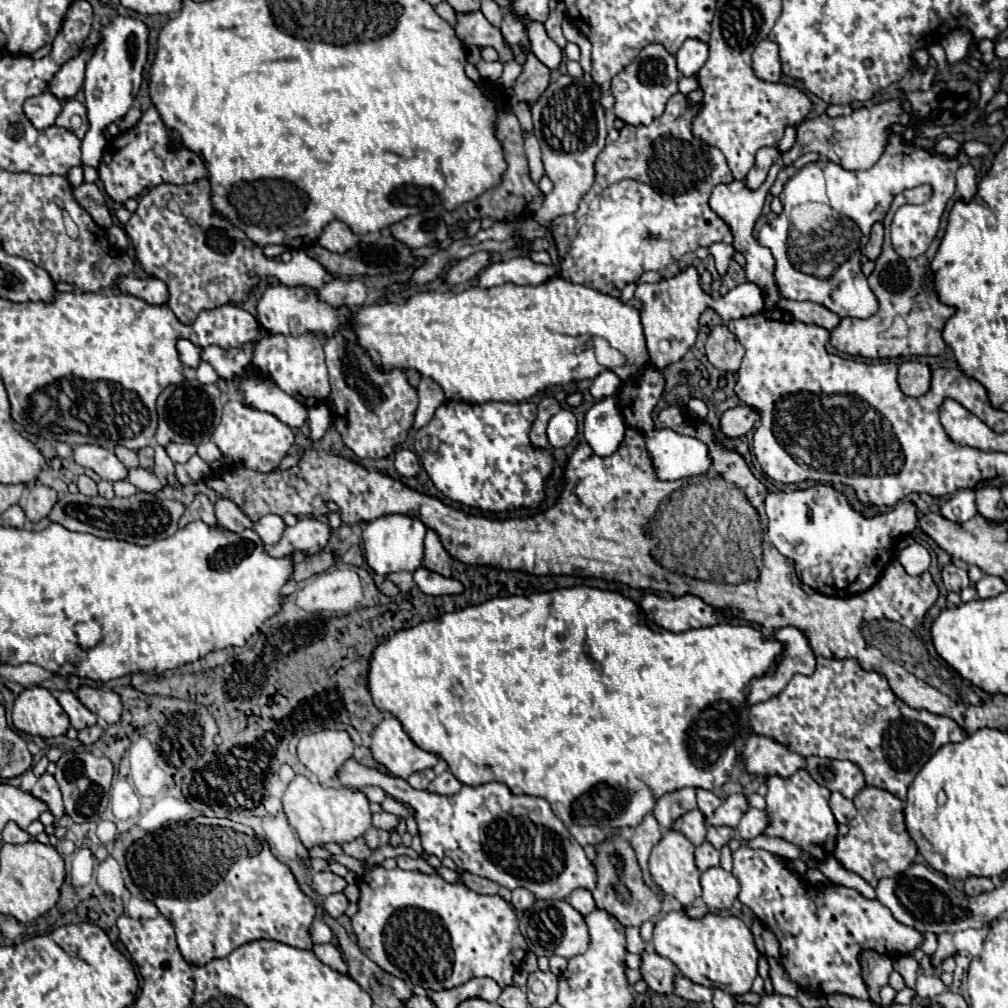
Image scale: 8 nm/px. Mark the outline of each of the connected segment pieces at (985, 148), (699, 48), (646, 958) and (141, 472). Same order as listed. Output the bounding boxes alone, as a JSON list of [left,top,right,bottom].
[[963,142,989,156],[675,38,709,76],[639,950,677,994],[129,468,163,494]]

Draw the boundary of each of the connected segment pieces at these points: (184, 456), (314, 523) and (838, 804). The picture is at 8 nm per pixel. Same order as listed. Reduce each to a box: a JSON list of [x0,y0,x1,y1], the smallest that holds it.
[[165,442,197,462],[265,518,331,558],[829,792,857,824]]

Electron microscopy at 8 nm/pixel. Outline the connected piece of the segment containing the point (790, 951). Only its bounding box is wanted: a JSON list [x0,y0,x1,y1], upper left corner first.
[733,846,925,1000]

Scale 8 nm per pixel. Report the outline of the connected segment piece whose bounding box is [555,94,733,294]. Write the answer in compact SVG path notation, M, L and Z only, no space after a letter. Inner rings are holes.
M675 94L661 118L649 126L625 124L615 142L609 142L595 162L595 182L583 196L579 210L573 216L559 218L555 222L555 238L561 258L563 278L575 284L595 288L609 294L611 288L623 290L629 282L637 282L643 272L663 272L683 254L695 252L699 246L711 246L713 242L733 244L729 226L709 208L709 194L721 182L733 180L733 174L725 162L725 156L715 146L701 142L691 130L693 118L697 116L699 104L691 104L683 94ZM647 172L647 184L639 182L641 174Z

